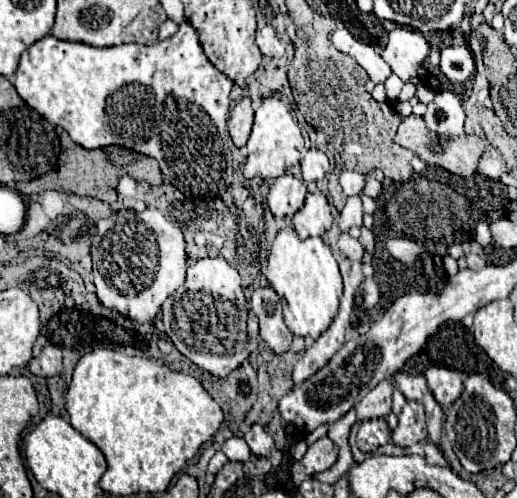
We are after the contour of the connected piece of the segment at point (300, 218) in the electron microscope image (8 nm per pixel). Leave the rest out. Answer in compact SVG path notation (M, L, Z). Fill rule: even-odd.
M323 192L307 194L305 206L293 216L293 228L297 230L299 238L321 236L331 228L331 224L333 224L333 214L327 196Z

